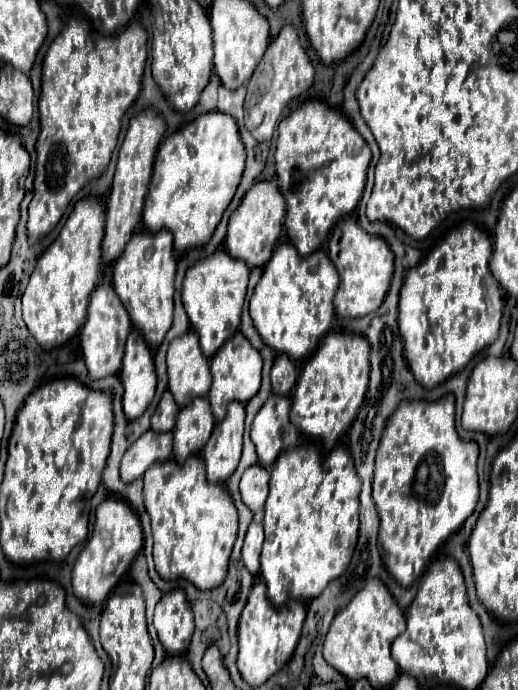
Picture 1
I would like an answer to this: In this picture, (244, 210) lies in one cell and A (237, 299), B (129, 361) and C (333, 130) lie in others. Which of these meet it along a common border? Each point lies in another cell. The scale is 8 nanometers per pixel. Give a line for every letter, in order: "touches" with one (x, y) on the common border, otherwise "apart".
A: touches (236, 258)
B: apart
C: touches (284, 201)

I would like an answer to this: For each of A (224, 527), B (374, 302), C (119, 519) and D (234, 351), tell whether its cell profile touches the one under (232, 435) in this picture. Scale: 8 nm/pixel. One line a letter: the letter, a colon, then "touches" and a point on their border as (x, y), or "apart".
A: touches (206, 472)
B: apart
C: apart
D: touches (226, 409)

